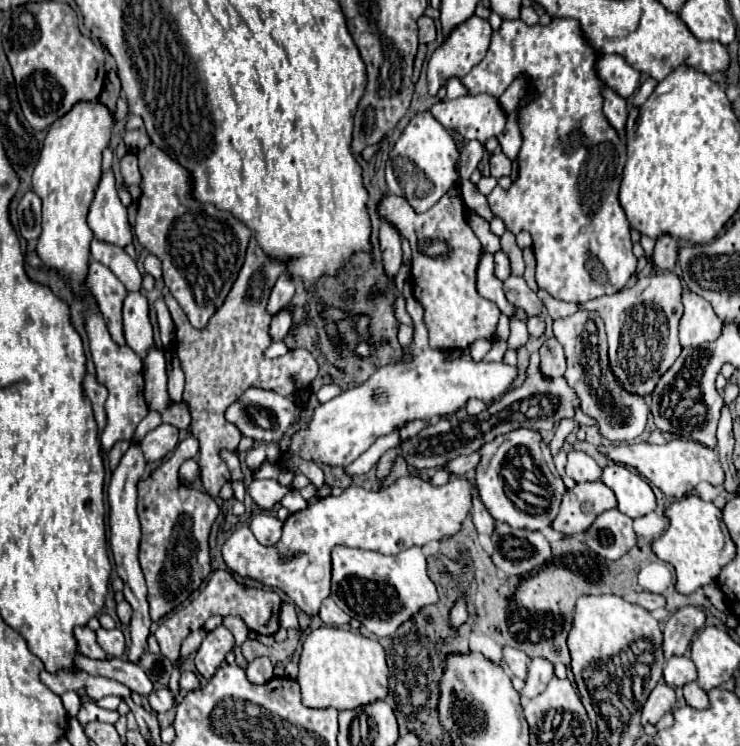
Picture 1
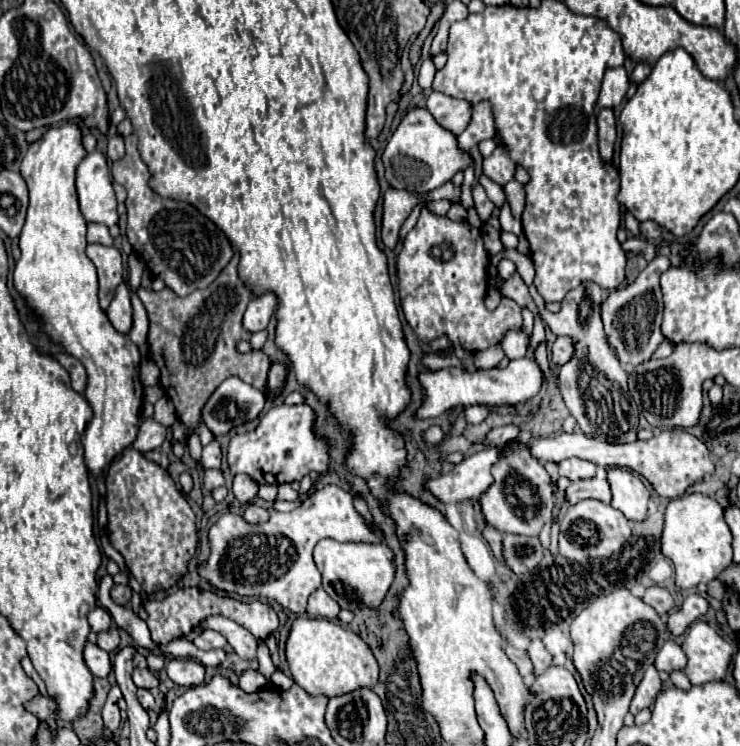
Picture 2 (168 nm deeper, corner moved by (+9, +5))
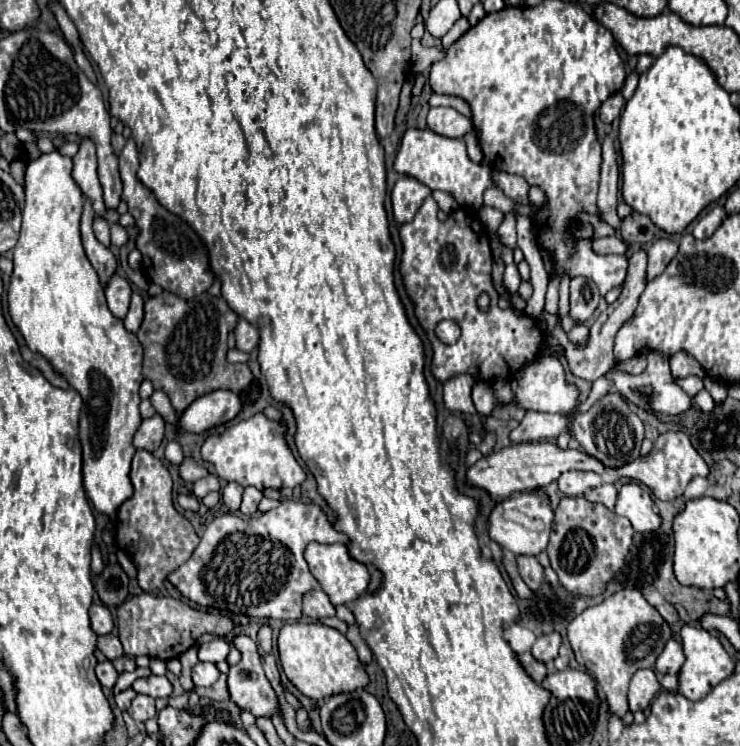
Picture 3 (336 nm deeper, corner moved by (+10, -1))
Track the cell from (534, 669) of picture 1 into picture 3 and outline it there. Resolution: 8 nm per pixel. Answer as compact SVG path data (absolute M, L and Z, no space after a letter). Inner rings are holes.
M551 632L551 634L543 634L535 640L533 644L533 656L545 664L551 664L559 652L561 646L561 636L559 632Z

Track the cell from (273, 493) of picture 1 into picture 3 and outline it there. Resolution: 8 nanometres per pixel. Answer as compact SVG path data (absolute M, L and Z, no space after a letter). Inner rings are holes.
M229 482L229 484L223 488L223 502L225 502L225 506L227 506L231 512L237 512L237 510L239 510L241 496L243 496L243 486L237 484L237 482Z

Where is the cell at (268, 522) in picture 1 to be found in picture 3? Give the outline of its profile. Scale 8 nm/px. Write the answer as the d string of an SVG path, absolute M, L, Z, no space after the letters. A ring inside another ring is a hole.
M247 488L243 494L243 502L241 502L241 514L245 516L253 516L257 512L257 504L261 500L261 492L257 488Z

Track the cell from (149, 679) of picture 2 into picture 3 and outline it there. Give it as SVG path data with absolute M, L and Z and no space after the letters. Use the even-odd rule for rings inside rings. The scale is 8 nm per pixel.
M151 674L149 678L137 678L133 682L133 688L135 692L147 694L151 698L167 698L173 692L173 686L167 680L167 676L155 676L155 674Z

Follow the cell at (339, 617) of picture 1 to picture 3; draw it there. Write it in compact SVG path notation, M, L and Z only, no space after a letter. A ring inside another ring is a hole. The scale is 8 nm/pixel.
M313 588L303 596L303 614L313 620L335 616L335 606L329 602L329 596L321 588Z

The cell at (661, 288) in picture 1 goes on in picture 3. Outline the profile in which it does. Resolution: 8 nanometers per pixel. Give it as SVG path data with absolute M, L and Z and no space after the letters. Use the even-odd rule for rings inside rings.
M659 238L647 248L647 254L649 254L647 280L653 280L655 276L659 276L665 270L669 260L677 254L677 244L669 238Z

